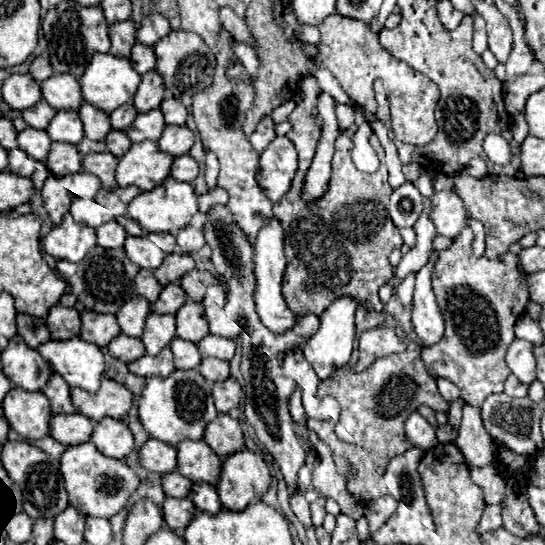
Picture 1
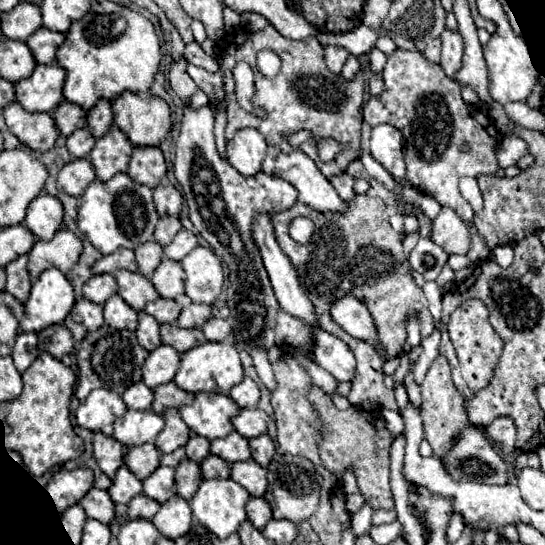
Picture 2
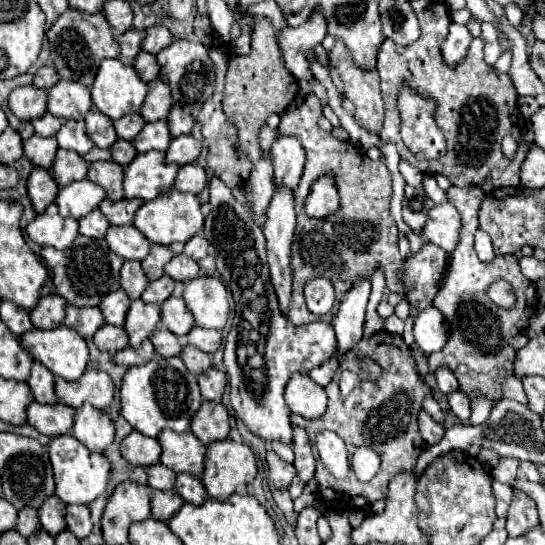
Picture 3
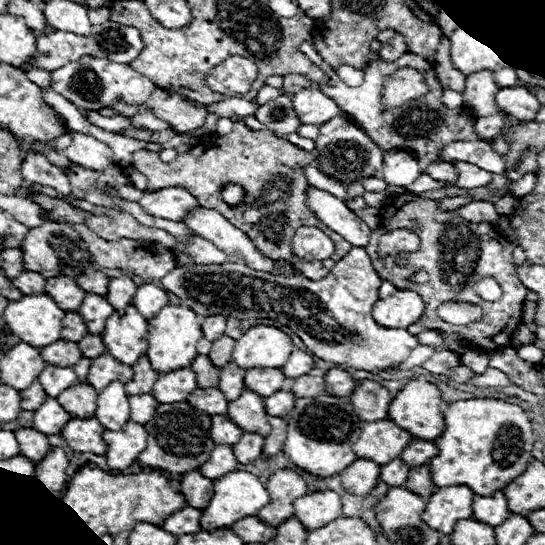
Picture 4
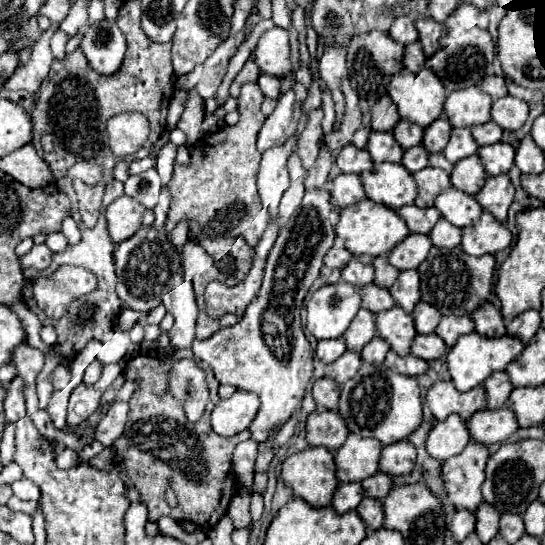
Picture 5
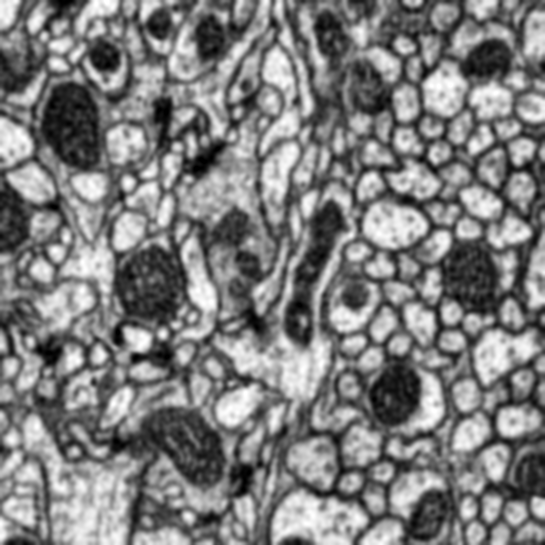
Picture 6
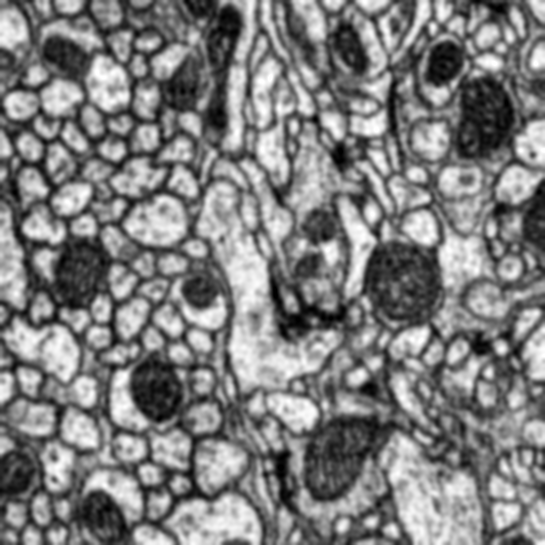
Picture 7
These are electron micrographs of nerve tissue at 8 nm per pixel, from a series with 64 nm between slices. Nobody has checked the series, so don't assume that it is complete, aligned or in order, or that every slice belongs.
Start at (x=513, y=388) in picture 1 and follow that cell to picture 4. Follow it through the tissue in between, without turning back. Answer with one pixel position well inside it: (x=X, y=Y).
(x=488, y=128)

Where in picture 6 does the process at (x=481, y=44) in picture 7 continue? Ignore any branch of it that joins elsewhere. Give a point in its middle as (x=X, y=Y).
(x=59, y=25)

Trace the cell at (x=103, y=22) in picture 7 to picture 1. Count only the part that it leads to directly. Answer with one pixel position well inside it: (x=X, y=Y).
(x=116, y=6)

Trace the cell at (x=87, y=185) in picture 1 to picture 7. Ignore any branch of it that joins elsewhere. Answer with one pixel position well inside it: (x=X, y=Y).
(x=72, y=199)

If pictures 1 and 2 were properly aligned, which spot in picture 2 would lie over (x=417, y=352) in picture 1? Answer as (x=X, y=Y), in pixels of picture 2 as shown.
(x=367, y=122)

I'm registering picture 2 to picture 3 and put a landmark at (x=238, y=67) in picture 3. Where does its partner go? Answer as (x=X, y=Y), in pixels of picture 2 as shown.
(x=337, y=471)

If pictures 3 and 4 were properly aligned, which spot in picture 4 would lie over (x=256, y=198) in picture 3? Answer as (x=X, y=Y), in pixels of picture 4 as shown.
(x=199, y=250)

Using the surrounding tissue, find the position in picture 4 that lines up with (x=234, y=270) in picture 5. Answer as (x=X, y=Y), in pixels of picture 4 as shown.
(x=276, y=244)

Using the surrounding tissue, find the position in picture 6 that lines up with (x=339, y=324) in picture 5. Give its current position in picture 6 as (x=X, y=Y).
(x=360, y=318)

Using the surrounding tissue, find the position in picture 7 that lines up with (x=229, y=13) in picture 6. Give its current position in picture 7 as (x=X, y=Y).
(x=325, y=10)

